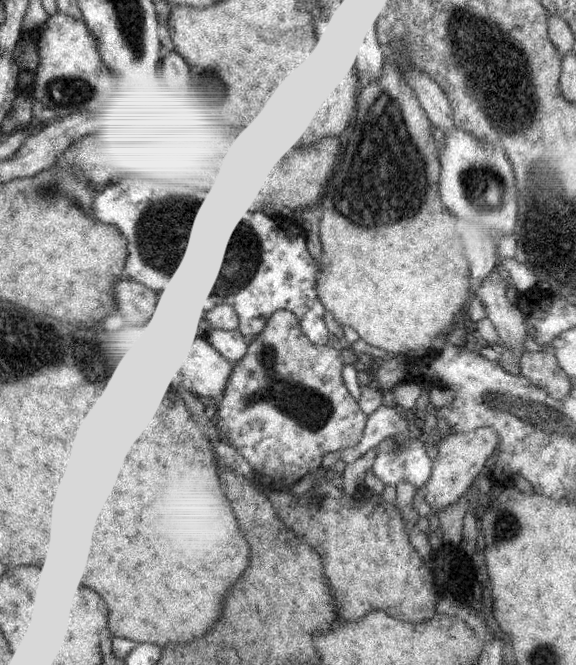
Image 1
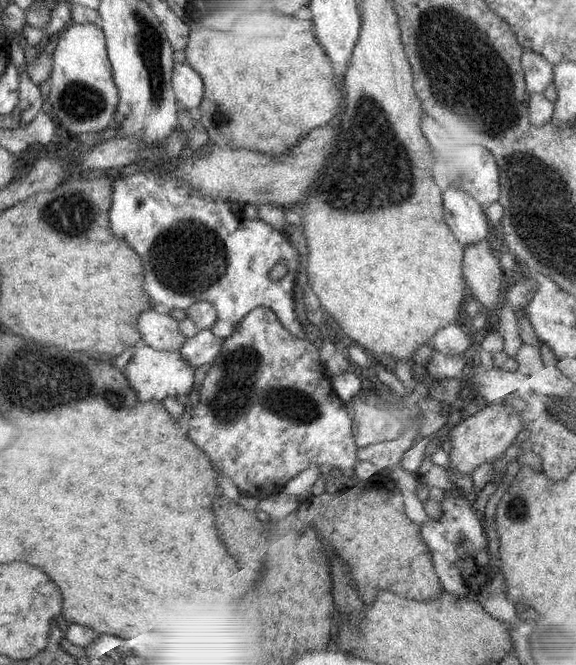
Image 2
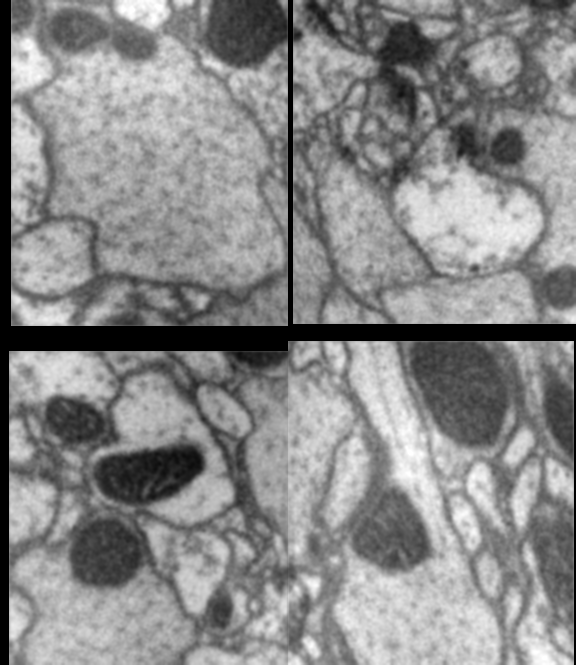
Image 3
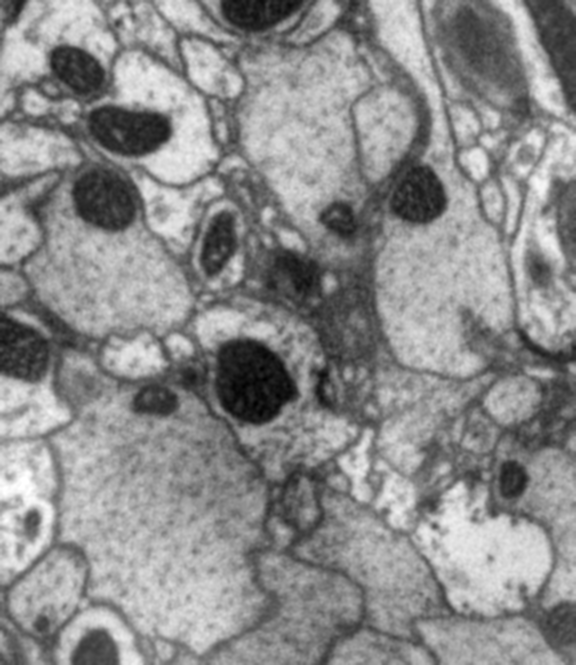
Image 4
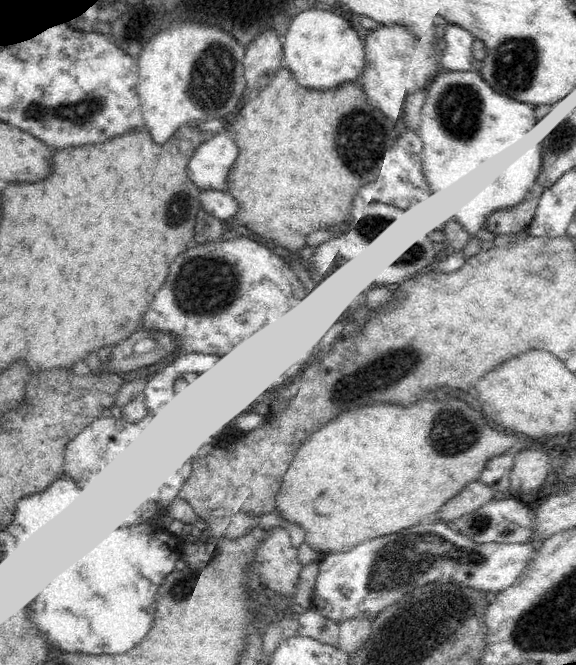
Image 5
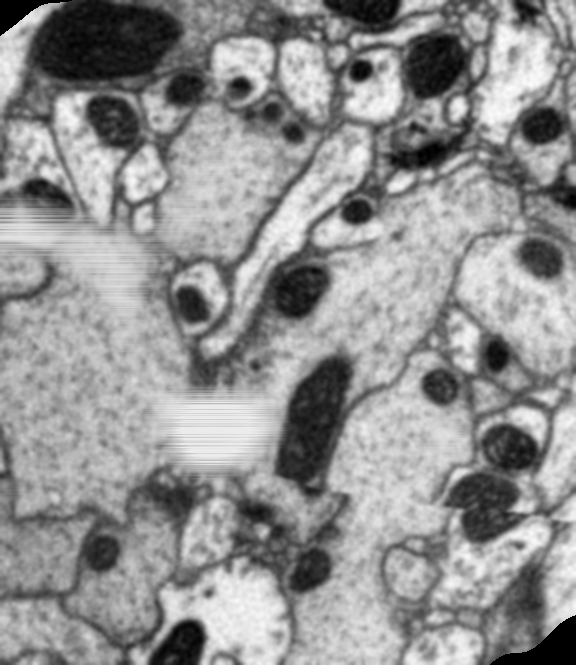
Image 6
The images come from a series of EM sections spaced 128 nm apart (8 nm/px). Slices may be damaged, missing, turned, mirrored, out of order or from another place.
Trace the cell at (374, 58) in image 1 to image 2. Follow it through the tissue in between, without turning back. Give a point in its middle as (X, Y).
(336, 12)

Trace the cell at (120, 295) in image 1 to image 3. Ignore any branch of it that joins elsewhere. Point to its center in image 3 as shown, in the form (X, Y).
(263, 30)

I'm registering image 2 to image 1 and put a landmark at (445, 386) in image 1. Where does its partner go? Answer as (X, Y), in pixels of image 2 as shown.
(430, 385)

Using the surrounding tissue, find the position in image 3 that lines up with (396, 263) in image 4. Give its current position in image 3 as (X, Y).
(370, 606)

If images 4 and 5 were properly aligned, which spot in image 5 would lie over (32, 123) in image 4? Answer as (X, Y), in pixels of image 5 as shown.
(439, 26)

